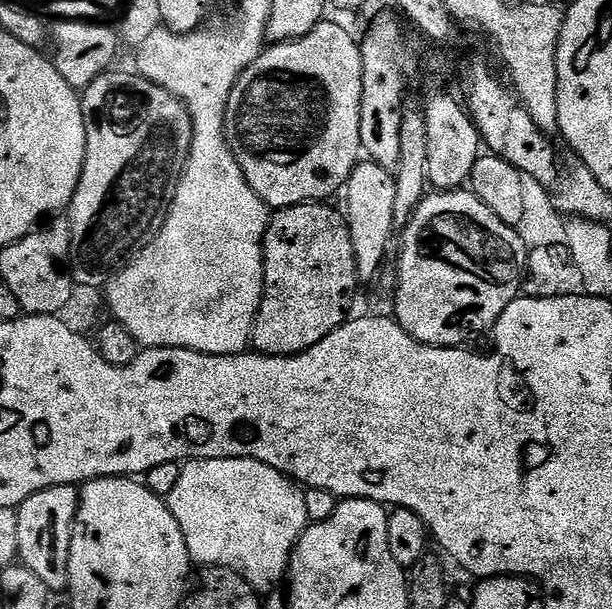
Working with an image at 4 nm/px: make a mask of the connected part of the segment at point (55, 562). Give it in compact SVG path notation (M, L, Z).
M55 485L51 489L43 489L39 493L27 497L27 501L23 501L20 507L16 508L19 517L19 549L17 550L17 557L20 566L31 569L31 573L35 573L35 577L39 577L39 581L43 581L43 585L47 585L50 592L53 593L57 593L57 591L64 592L69 585L71 533L75 525L80 500L81 492L76 486Z

